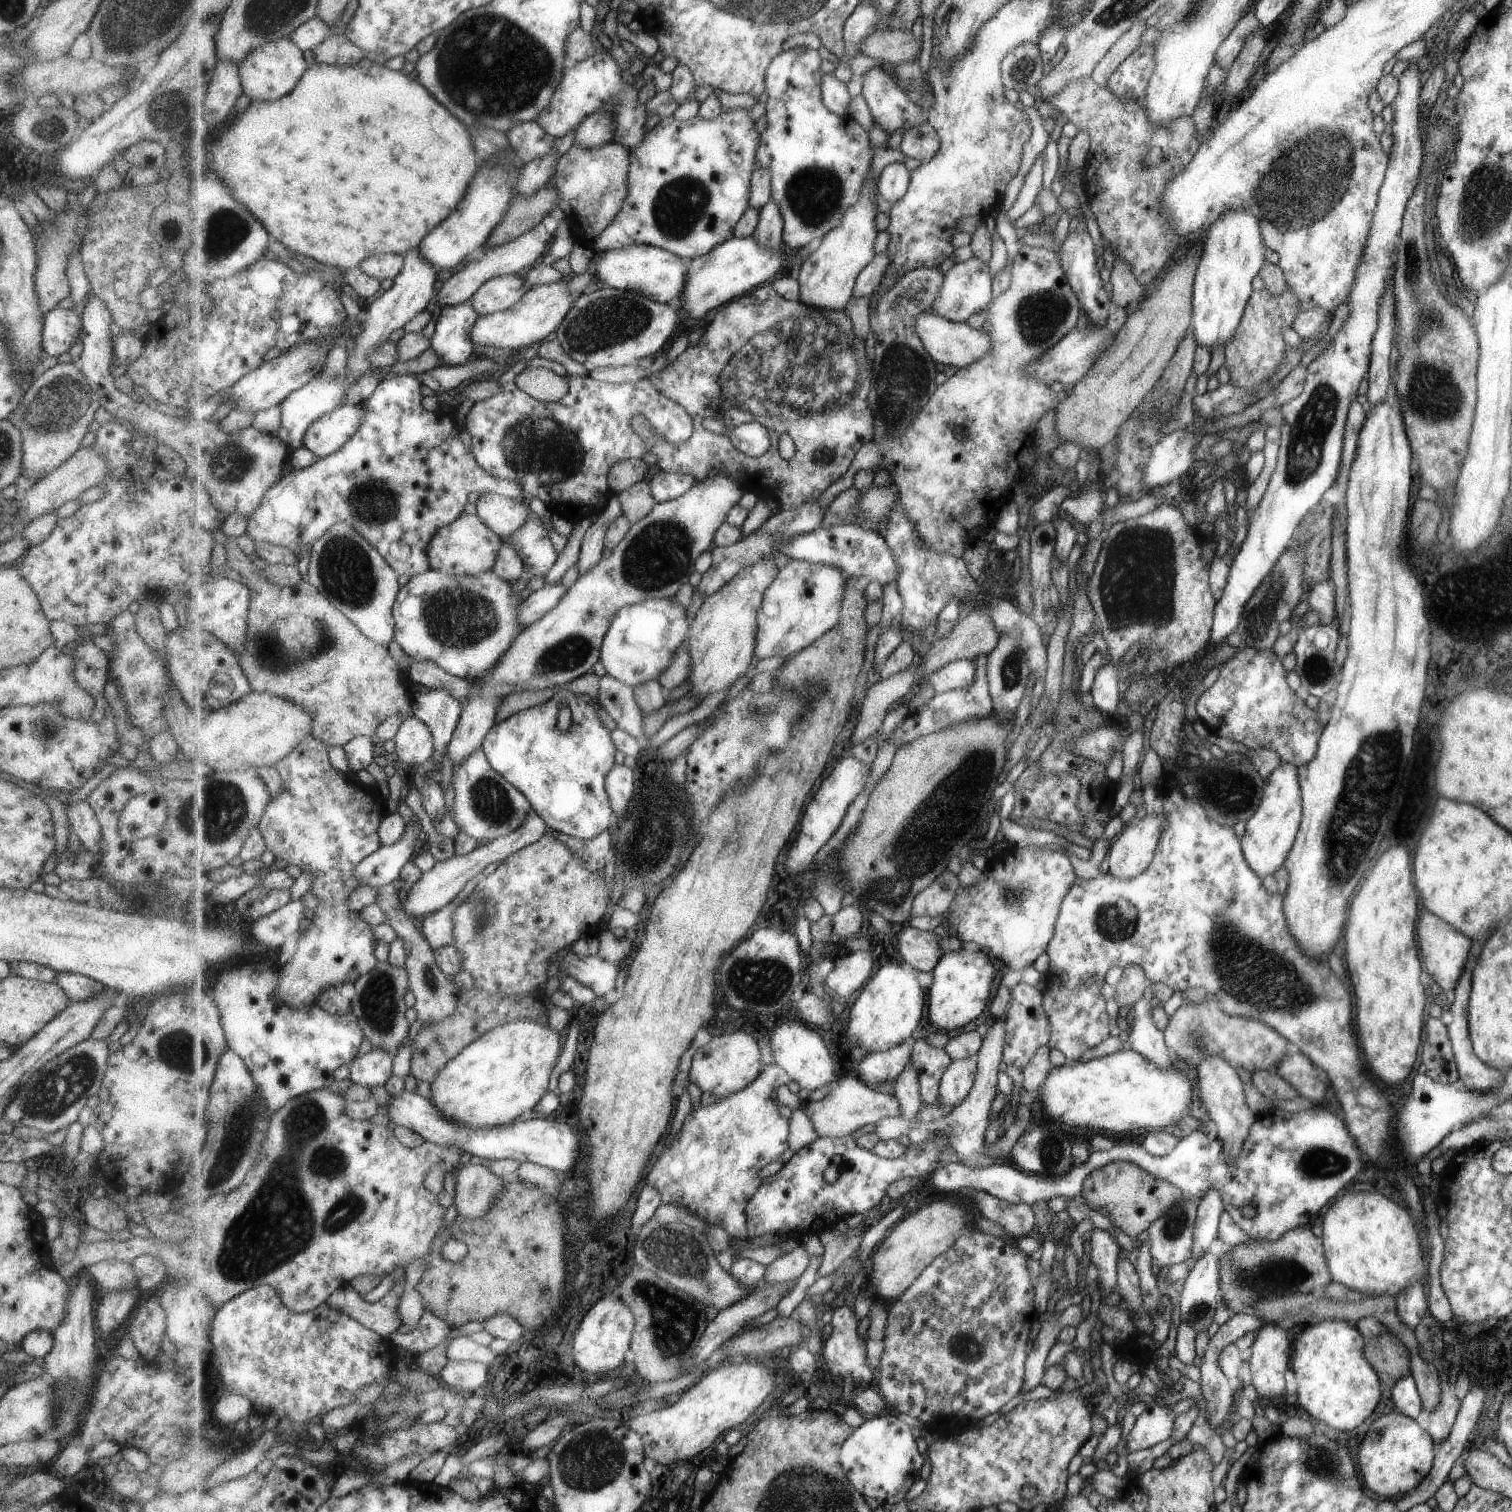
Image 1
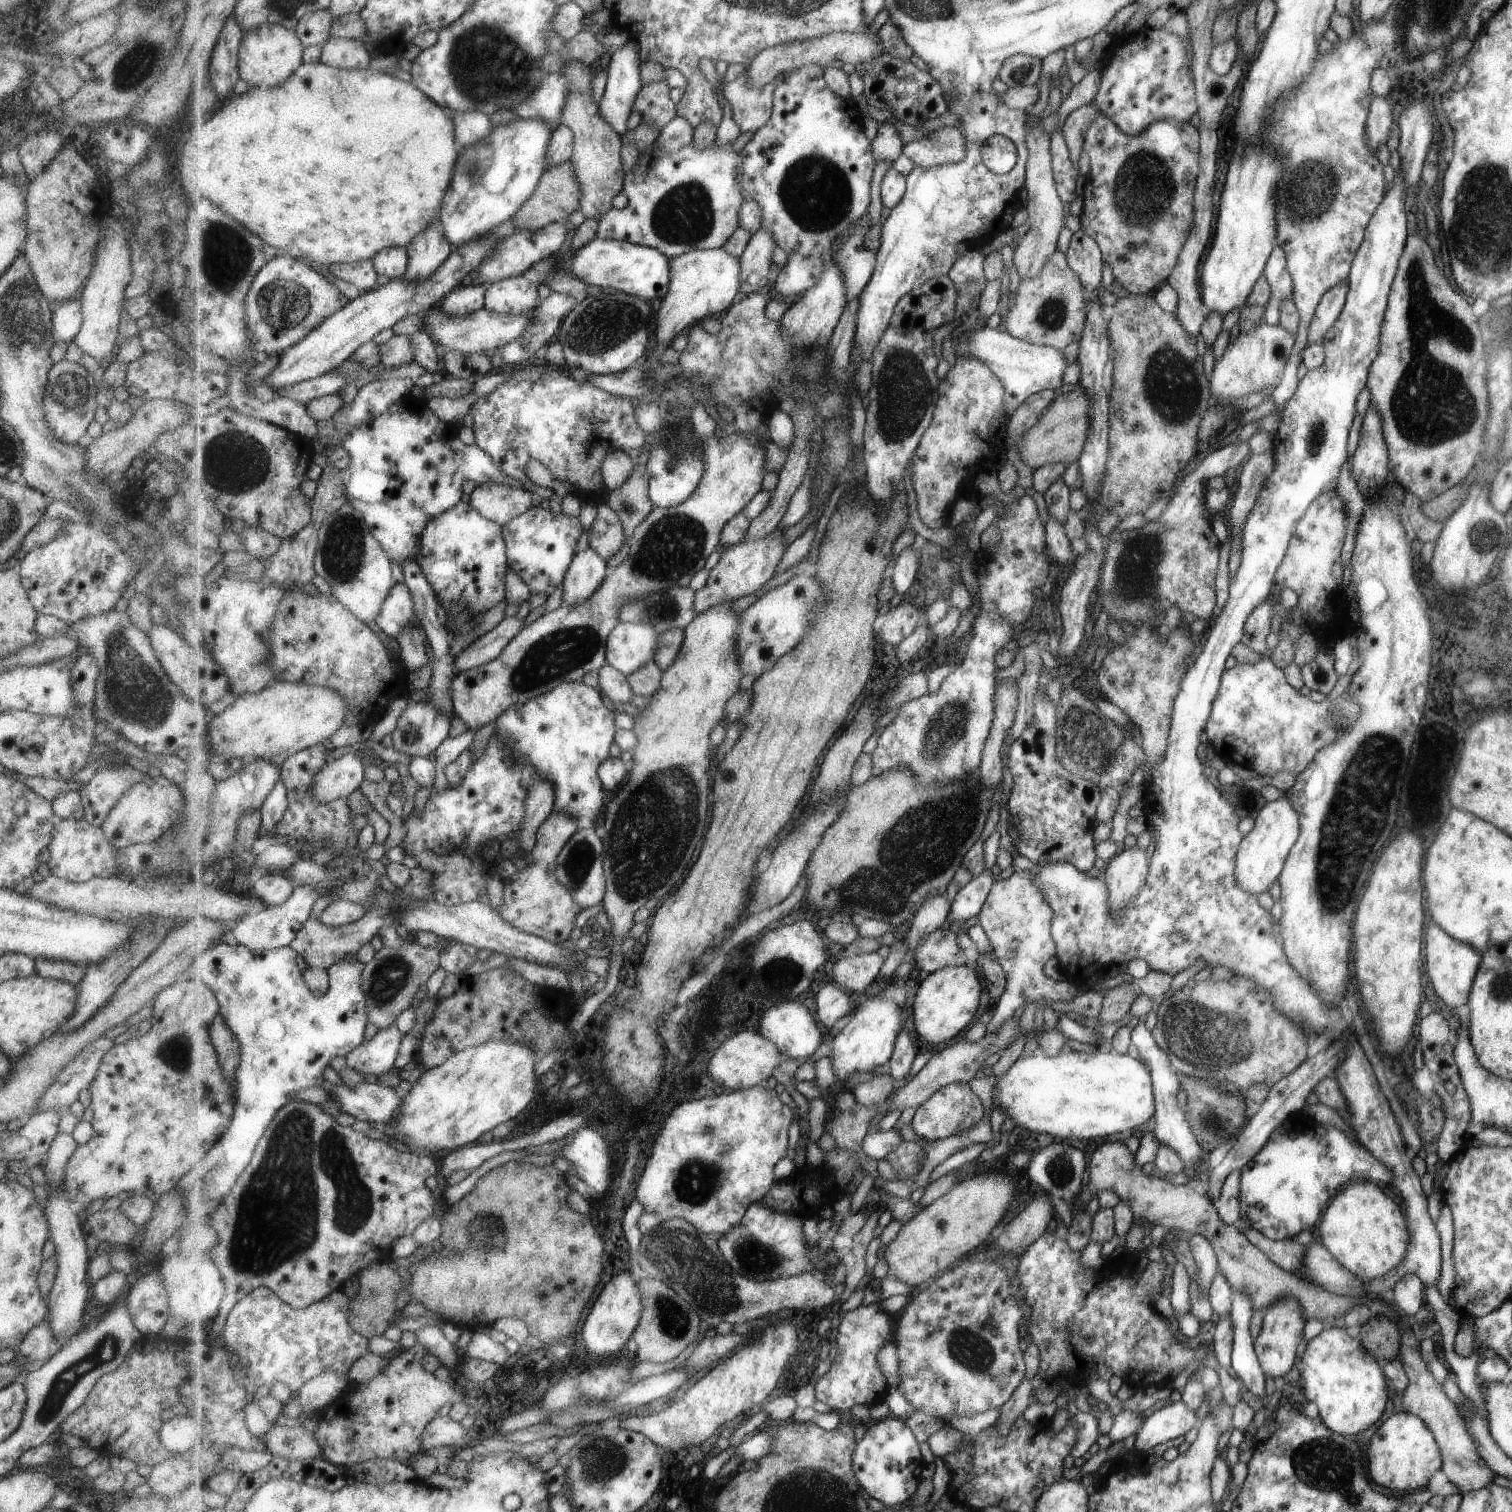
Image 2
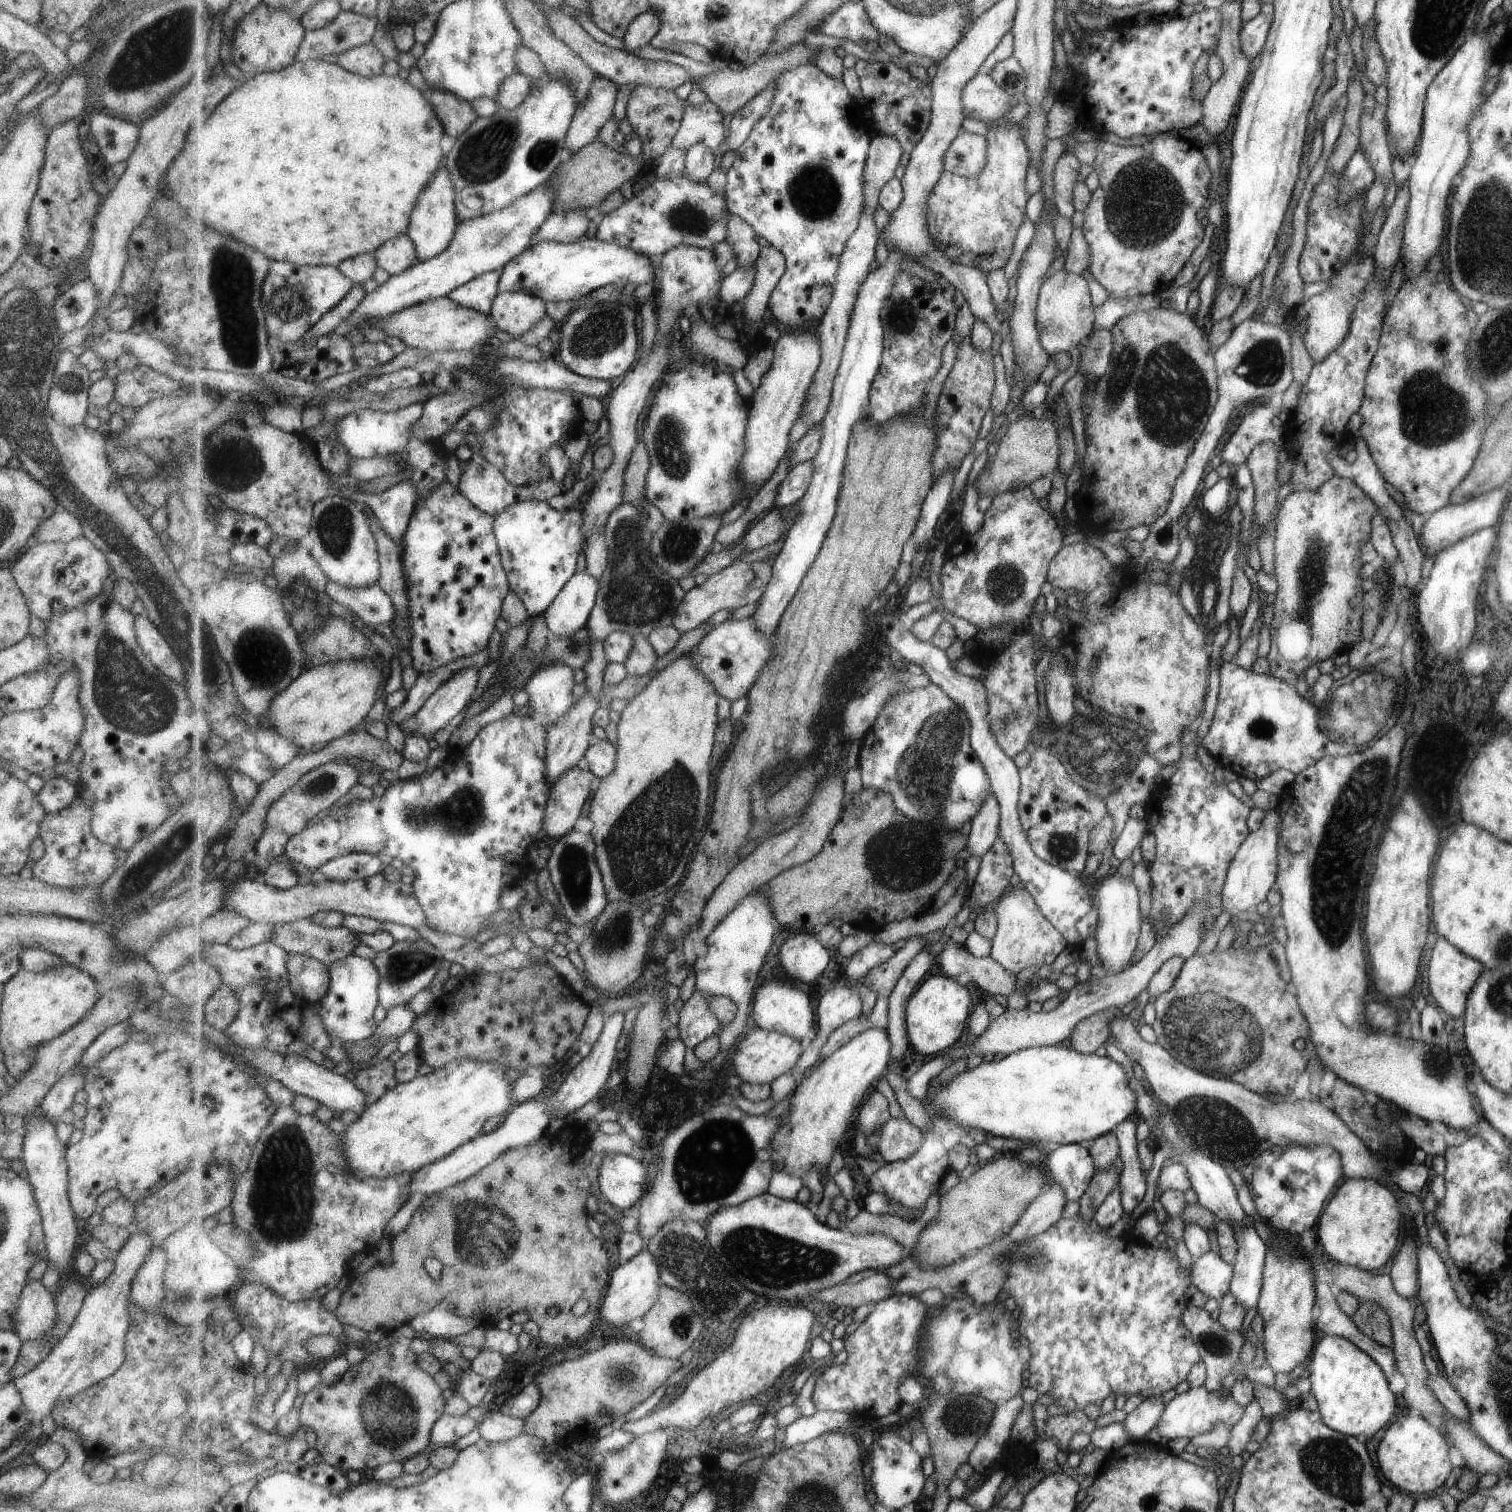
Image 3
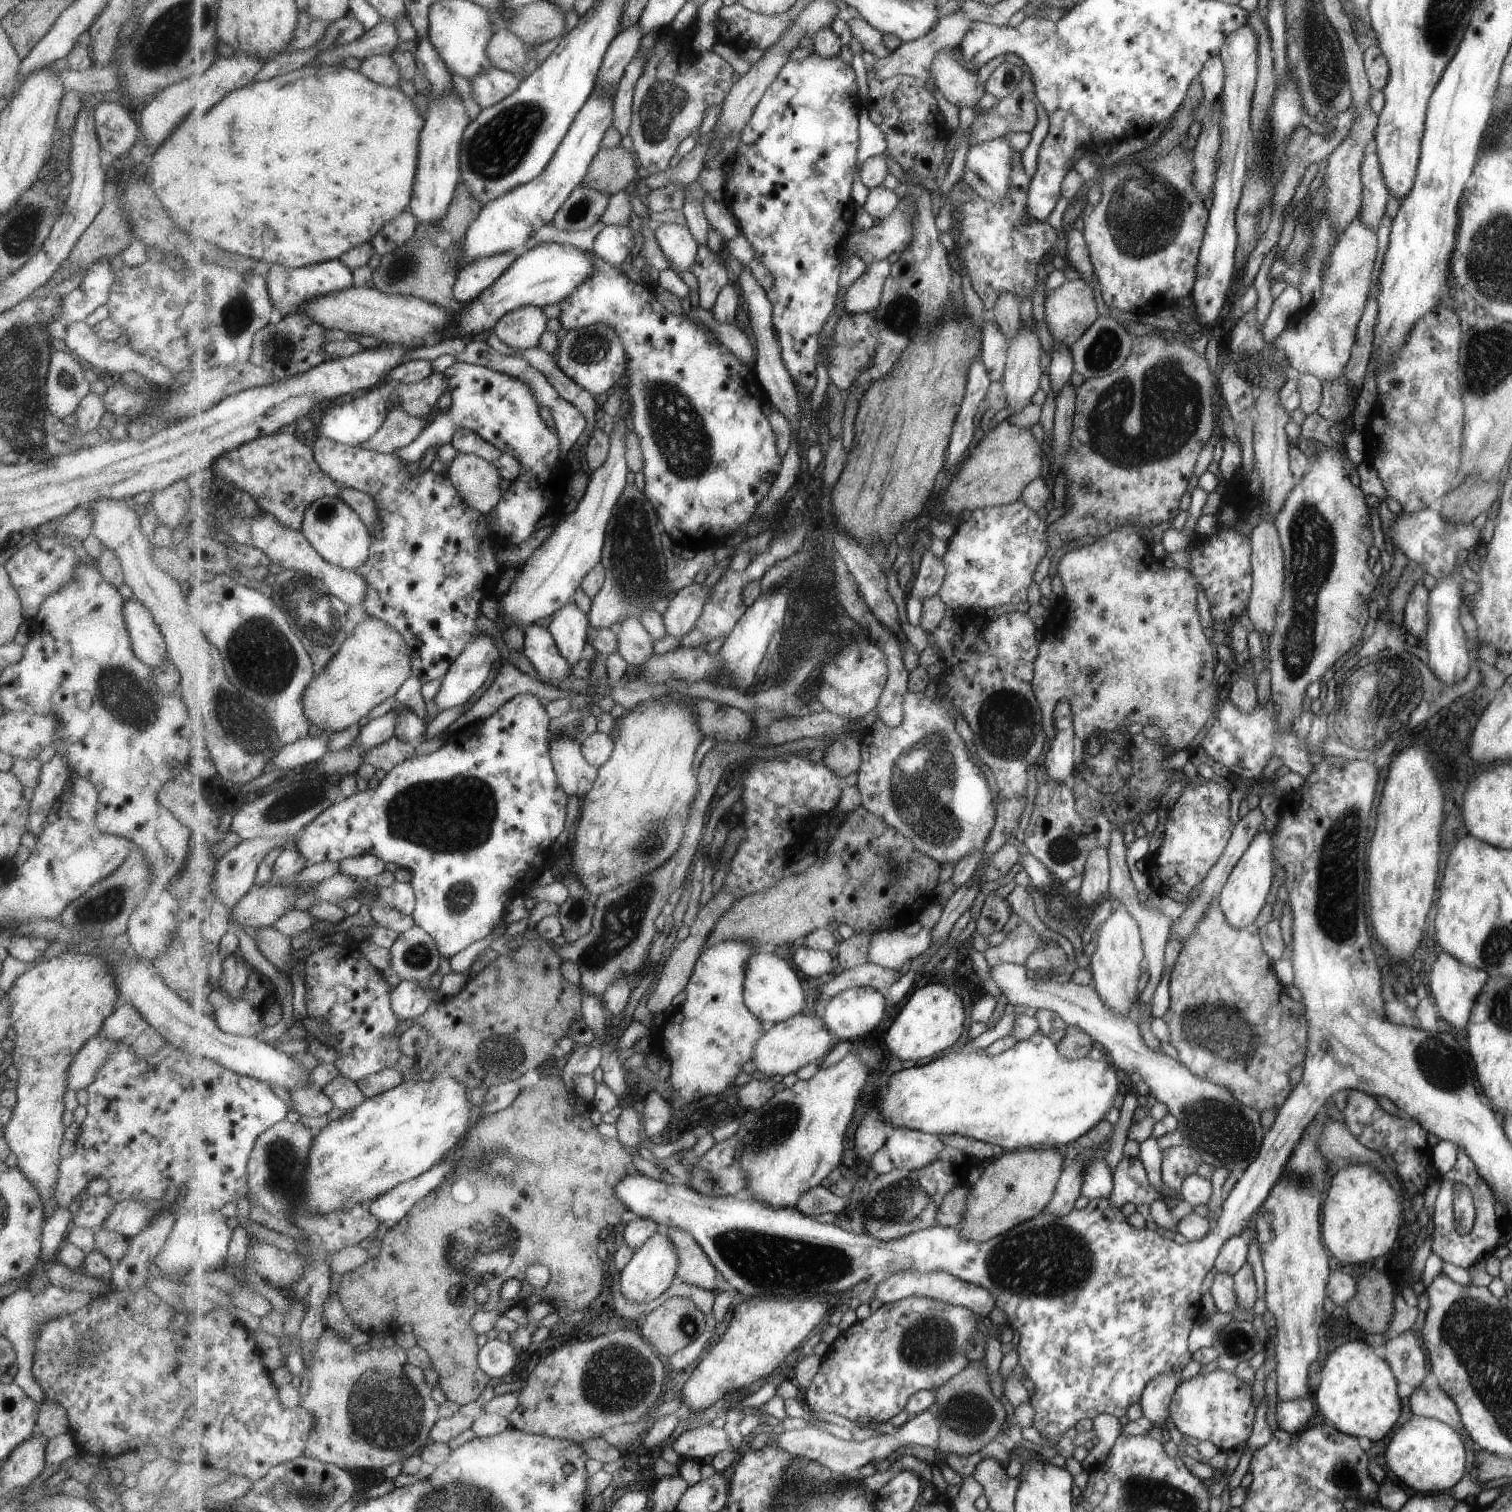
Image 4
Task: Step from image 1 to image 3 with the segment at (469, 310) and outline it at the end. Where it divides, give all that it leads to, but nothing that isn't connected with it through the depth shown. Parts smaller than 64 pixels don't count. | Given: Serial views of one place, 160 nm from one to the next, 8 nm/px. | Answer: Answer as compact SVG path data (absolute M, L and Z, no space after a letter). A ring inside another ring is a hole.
M489 271L452 290L448 296L457 304L489 315L498 295L502 271Z

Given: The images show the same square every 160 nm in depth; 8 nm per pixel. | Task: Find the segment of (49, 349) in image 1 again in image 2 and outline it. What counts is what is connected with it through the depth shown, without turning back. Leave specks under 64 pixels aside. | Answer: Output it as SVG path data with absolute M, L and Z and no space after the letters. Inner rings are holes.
M80 296L68 301L57 302L52 306L52 335L54 342L73 341L82 323L82 302Z

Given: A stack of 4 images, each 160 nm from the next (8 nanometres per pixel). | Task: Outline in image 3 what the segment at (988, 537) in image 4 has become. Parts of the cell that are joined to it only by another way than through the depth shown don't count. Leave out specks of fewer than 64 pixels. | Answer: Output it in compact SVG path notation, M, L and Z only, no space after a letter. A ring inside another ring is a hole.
M1029 487L997 495L984 512L984 522L975 533L960 532L945 552L940 574L940 602L953 615L967 619L978 630L994 628L1013 618L1028 618L1039 586L1046 580L1049 561L1059 552L1061 533L1053 516L1043 512Z

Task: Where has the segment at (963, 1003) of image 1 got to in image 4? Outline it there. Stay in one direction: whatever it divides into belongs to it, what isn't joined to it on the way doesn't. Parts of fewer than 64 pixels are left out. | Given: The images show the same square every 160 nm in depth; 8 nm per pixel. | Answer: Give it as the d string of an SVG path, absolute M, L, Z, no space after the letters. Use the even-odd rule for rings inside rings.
M939 982L927 984L917 989L896 1016L887 1031L889 1050L901 1060L922 1063L931 1056L951 1048L965 1032L965 1006L961 996L953 994L947 986Z

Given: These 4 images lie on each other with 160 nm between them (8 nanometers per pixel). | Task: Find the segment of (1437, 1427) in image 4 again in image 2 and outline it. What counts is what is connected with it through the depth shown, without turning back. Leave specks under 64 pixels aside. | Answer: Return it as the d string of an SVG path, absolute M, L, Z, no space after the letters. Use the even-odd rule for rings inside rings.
M1401 1410L1389 1416L1373 1433L1365 1454L1369 1462L1367 1472L1371 1481L1397 1493L1425 1488L1429 1478L1436 1474L1441 1466L1440 1448L1437 1448L1439 1444L1435 1444L1434 1437L1416 1415Z

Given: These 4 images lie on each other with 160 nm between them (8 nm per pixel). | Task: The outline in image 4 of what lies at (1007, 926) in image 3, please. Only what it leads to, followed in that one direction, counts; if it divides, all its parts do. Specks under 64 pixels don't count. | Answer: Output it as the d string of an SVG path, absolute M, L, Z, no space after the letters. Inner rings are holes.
M1022 920L1020 925L1006 934L1001 944L994 947L989 946L983 953L987 964L989 964L989 968L996 967L1001 963L1024 966L1029 953L1041 941L1048 943L1050 940L1036 935L1031 926Z

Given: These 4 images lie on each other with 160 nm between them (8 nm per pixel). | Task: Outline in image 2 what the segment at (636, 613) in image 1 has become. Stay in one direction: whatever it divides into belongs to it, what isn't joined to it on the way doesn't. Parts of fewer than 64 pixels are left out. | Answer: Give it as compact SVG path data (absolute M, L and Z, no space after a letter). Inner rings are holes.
M619 622L608 636L607 663L629 676L654 658L658 634L650 625Z

